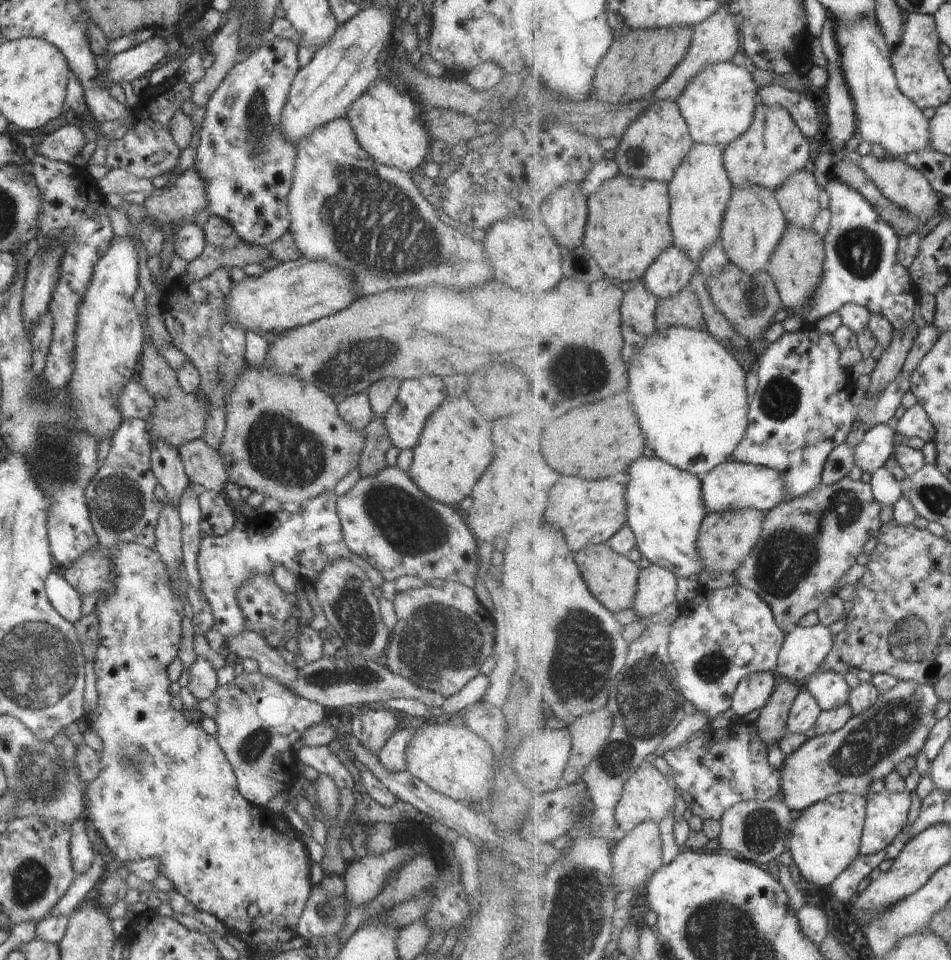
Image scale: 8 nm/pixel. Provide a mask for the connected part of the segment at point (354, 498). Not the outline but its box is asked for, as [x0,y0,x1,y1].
[335,464,481,590]

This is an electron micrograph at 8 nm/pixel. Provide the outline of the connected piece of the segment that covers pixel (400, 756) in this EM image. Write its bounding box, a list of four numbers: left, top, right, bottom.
[377,727,418,773]

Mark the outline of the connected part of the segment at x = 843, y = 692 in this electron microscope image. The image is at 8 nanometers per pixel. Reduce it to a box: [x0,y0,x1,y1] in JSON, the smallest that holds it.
[805,670,851,711]

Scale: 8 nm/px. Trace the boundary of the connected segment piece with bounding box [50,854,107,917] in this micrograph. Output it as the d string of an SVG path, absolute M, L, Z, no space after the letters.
M97 854L90 870L86 874L77 876L76 880L72 882L72 886L62 896L62 900L52 908L50 915L69 917L80 906L81 902L92 893L96 884L105 876L104 866L107 866L107 863L102 860L104 857L106 856Z

